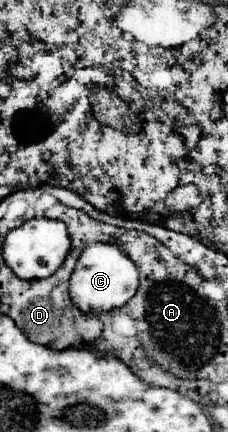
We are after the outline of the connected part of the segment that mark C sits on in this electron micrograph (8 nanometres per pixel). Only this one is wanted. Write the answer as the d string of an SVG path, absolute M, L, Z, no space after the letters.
M93 243L83 249L69 281L69 293L73 305L79 311L85 311L85 315L99 315L101 311L121 309L137 293L137 287L139 287L139 273L131 263L131 259L117 245L105 245L105 243Z

